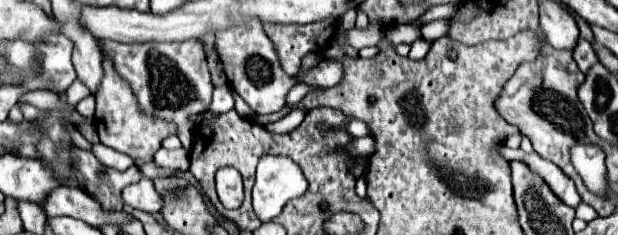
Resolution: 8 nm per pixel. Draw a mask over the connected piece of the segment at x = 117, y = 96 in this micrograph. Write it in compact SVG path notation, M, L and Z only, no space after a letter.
M104 58L102 66L104 66L104 76L94 94L96 96L96 128L98 128L100 142L122 154L128 154L130 158L140 158L140 164L152 162L154 154L162 148L162 140L168 134L174 134L174 126L162 124L162 120L142 116L142 112L138 112L138 104L134 100L134 94L130 92L130 86L126 86L126 82L118 78L110 58Z

